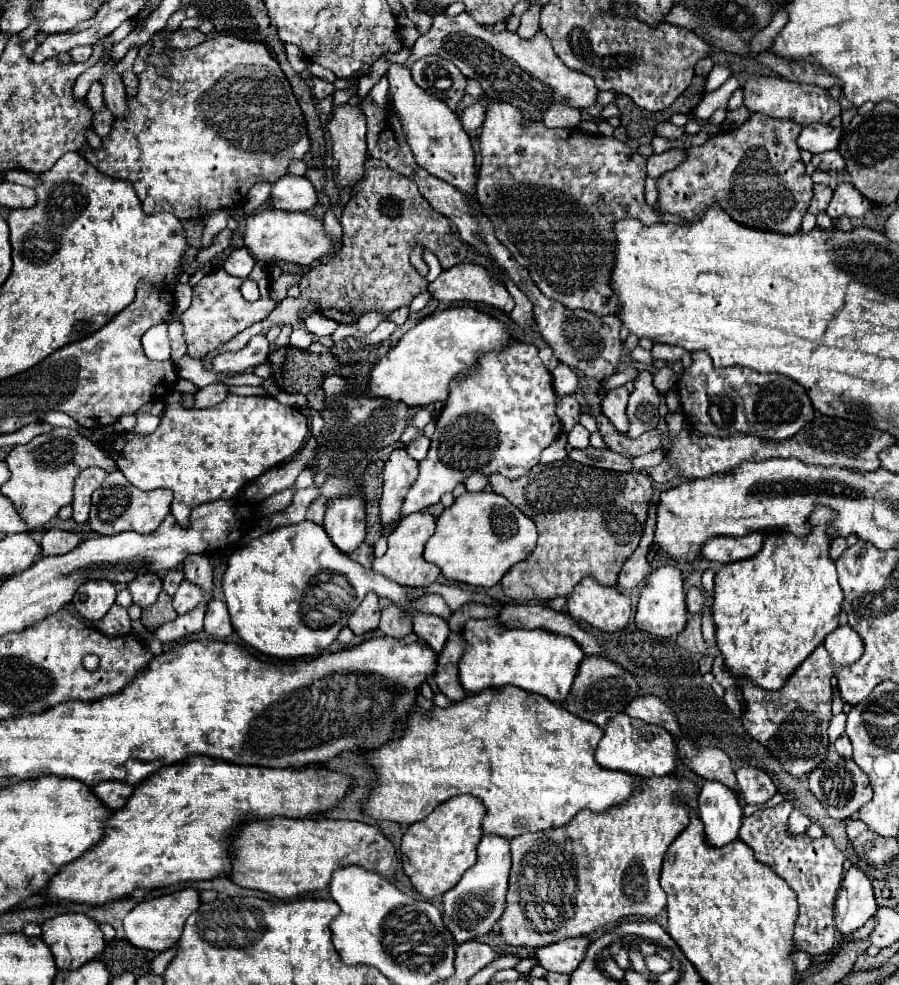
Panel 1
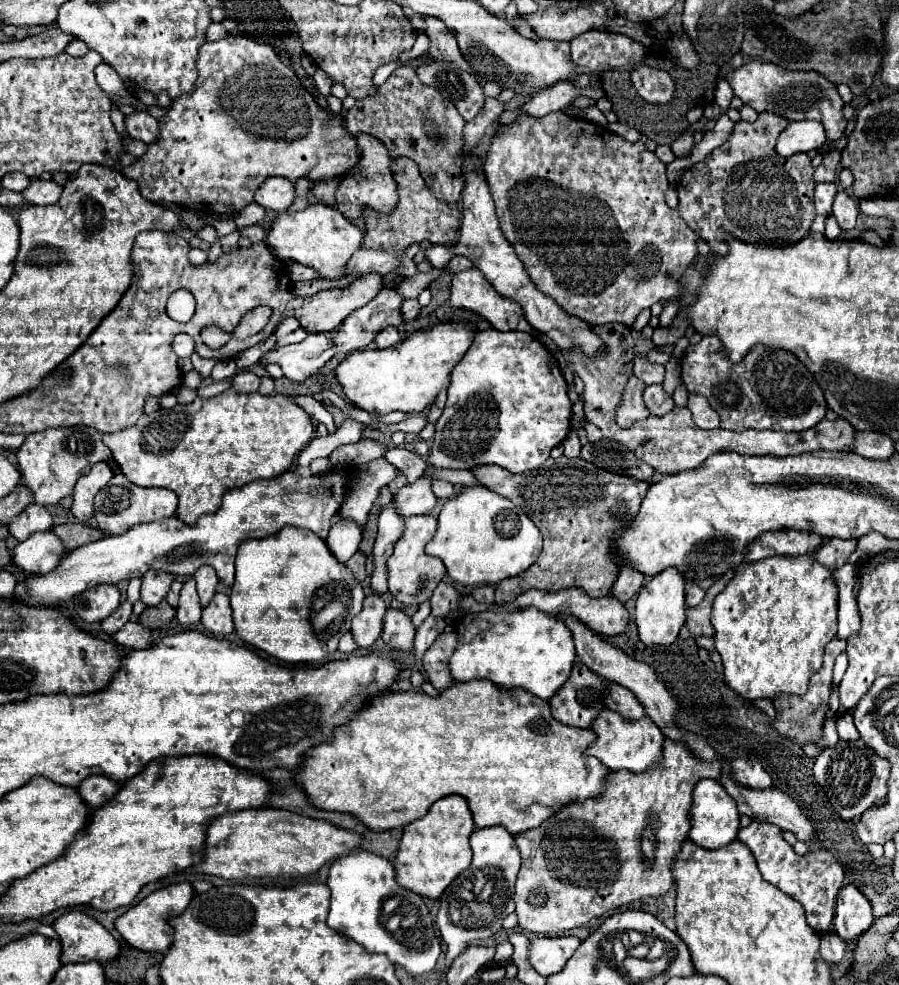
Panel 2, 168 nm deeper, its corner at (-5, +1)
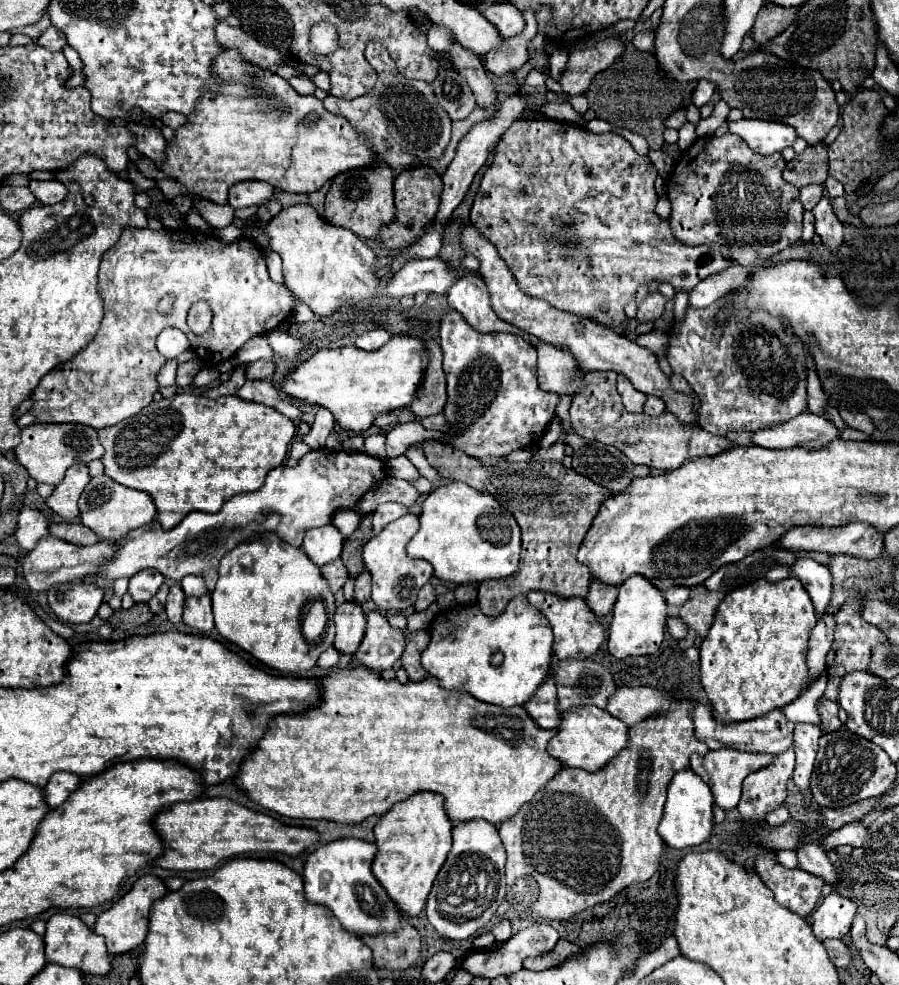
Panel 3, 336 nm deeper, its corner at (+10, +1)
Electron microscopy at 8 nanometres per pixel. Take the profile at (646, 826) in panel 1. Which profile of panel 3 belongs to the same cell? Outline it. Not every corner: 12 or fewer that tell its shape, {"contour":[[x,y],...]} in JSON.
{"contour":[[694,699],[500,825],[506,899],[568,919],[656,873]]}

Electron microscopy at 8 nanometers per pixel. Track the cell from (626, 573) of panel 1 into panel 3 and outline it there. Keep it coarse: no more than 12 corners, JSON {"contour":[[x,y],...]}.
{"contour":[[592,581],[584,601],[596,615],[612,611],[618,587]]}

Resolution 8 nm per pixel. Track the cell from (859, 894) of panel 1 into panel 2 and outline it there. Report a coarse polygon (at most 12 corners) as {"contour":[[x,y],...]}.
{"contour":[[853,885],[837,895],[833,927],[845,941],[873,925],[869,899]]}

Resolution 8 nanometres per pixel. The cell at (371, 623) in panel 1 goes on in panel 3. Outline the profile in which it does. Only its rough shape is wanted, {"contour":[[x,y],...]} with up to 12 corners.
{"contour":[[354,601],[338,605],[334,647],[356,653],[366,615]]}

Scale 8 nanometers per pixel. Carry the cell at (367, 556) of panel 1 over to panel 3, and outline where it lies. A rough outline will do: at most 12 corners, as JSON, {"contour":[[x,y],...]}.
{"contour":[[342,559],[320,567],[330,589],[342,589],[348,571]]}

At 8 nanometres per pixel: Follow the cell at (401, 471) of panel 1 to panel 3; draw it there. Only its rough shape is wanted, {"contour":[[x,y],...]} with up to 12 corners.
{"contour":[[370,573],[356,577],[354,601],[362,605],[370,599]]}

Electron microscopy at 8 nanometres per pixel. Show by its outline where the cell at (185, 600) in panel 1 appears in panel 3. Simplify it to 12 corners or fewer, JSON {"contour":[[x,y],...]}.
{"contour":[[180,583],[170,587],[164,611],[168,621],[182,621],[184,595]]}

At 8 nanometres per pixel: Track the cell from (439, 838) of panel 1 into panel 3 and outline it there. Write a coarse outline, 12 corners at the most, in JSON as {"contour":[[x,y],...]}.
{"contour":[[444,797],[400,801],[376,823],[372,871],[418,917],[452,847]]}

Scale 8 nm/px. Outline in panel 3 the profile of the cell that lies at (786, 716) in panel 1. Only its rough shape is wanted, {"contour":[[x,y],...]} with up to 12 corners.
{"contour":[[834,615],[818,619],[808,639],[810,675],[826,669]]}

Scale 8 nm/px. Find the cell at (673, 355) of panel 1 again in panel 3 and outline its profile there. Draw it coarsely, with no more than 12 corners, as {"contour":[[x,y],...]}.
{"contour":[[654,291],[638,303],[638,321],[658,319],[666,299]]}

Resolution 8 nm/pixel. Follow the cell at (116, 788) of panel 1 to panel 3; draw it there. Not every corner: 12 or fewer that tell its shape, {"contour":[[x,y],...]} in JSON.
{"contour":[[64,771],[48,779],[44,801],[62,805],[78,789],[80,777]]}

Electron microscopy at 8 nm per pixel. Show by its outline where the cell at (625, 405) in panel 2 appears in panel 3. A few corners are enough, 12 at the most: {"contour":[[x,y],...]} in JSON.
{"contour":[[618,375],[618,393],[626,411],[640,413],[646,395]]}

